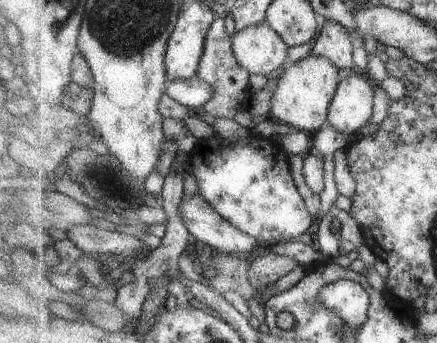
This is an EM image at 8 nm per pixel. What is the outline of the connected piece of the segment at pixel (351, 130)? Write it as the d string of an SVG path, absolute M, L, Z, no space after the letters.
M355 72L343 79L328 112L328 122L343 134L355 135L373 116L373 82L366 74Z

